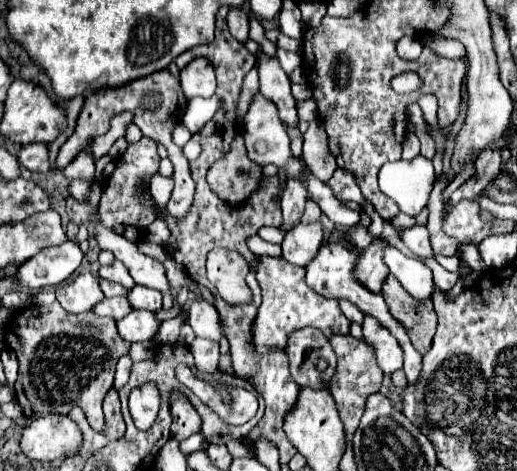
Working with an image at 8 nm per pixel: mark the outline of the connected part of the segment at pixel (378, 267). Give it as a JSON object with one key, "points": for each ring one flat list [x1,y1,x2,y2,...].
{"points":[[378,237,378,241,374,241,374,245,370,245,370,249,366,249,354,267,354,279,364,285,370,293,380,293,382,281,386,279,386,275,390,273,382,261,382,245,388,245,382,237]]}

